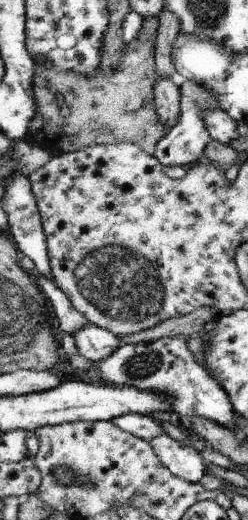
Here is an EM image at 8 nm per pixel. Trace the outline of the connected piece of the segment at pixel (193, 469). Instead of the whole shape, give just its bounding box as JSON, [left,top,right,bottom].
[149,433,206,482]

